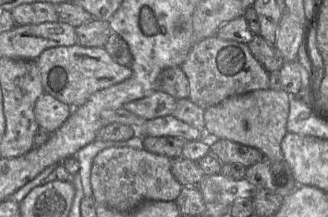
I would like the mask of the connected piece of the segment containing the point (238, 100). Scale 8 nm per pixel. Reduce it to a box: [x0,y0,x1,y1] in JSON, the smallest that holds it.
[205,90,289,162]

